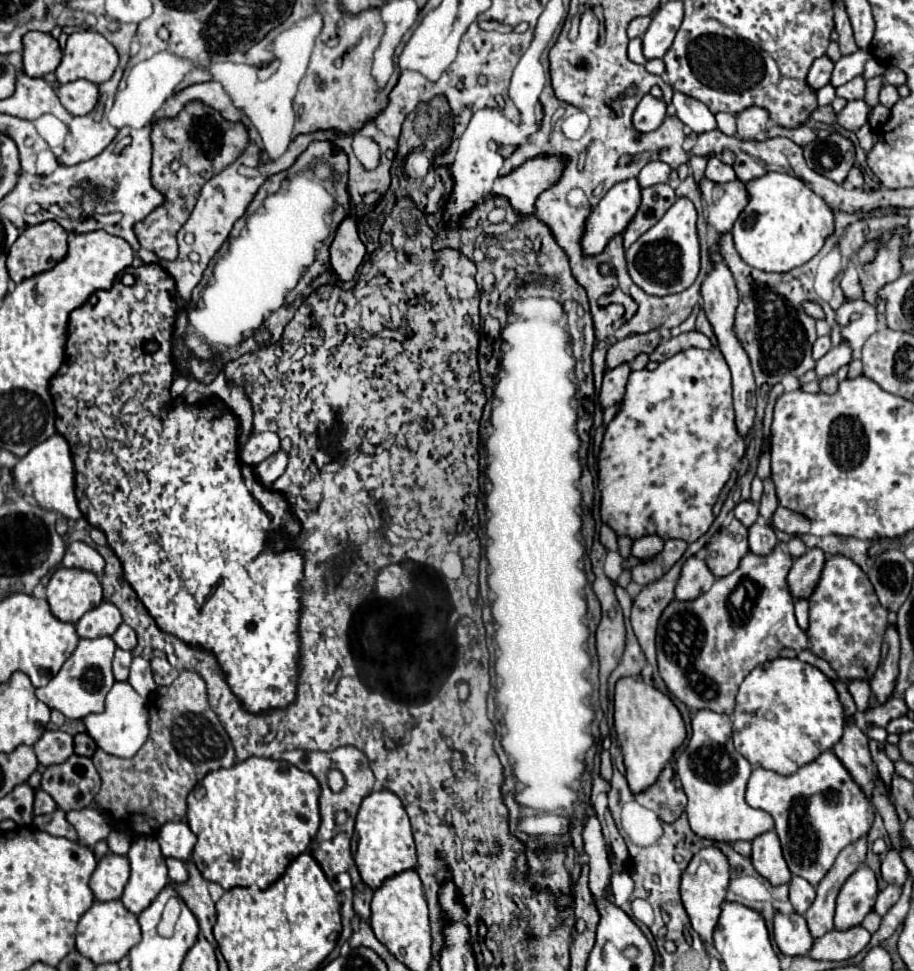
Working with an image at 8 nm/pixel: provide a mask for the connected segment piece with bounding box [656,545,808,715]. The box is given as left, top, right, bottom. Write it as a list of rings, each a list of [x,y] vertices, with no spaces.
[[[776,545],[768,555],[754,555],[748,551],[736,571],[714,581],[714,585],[692,601],[674,599],[660,615],[656,631],[656,657],[658,671],[666,689],[682,701],[688,709],[710,709],[716,713],[732,715],[734,697],[744,677],[758,665],[774,661],[784,647],[802,651],[808,647],[804,631],[798,627],[794,617],[794,599],[788,589],[788,571],[792,557]]]

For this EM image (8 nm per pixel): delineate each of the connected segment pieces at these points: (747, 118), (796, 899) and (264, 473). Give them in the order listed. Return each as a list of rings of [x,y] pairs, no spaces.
[[[752,105],[752,107],[744,109],[744,111],[740,111],[736,115],[736,121],[738,121],[738,135],[742,139],[752,139],[760,131],[766,131],[770,115],[768,115],[768,111],[764,107]]]
[[[792,875],[792,879],[790,879],[790,903],[792,903],[794,911],[804,915],[808,911],[808,907],[812,905],[814,897],[816,897],[814,887],[806,879]]]
[[[278,451],[276,455],[270,455],[268,459],[256,465],[256,475],[264,485],[272,485],[284,473],[286,465],[288,465],[288,453]]]

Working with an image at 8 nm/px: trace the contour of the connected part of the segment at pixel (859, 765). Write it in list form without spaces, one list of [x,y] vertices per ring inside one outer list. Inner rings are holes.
[[[846,719],[844,735],[832,751],[838,755],[844,767],[852,771],[856,783],[860,783],[860,787],[864,787],[864,791],[872,795],[872,771],[876,771],[876,767],[868,751],[868,737],[864,735],[864,731],[860,731],[854,719]]]

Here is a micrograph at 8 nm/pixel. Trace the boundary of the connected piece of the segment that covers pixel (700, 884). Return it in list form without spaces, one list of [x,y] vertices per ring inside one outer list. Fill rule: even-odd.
[[[704,847],[704,849],[700,849],[692,857],[688,869],[682,875],[680,893],[682,893],[684,909],[686,909],[688,917],[690,917],[690,923],[694,927],[694,931],[702,937],[702,941],[706,945],[712,943],[712,933],[714,933],[714,927],[716,927],[716,923],[720,919],[720,907],[726,901],[728,881],[730,881],[728,857],[718,847]]]

